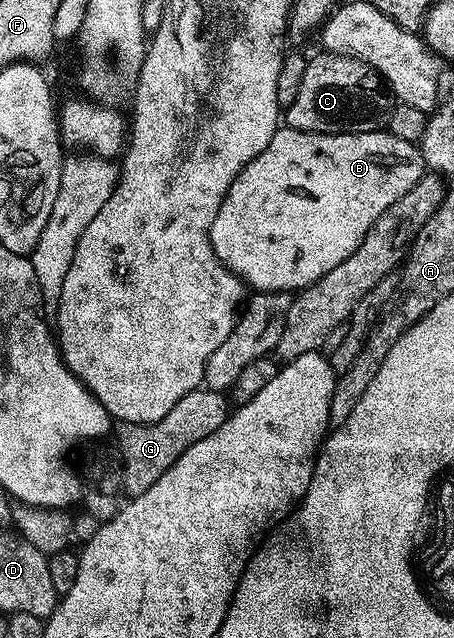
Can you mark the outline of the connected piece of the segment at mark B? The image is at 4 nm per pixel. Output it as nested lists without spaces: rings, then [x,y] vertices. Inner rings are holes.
[[[287,121],[277,122],[276,129],[270,133],[266,149],[262,149],[262,153],[258,153],[258,157],[254,157],[254,161],[245,165],[230,185],[224,198],[224,204],[218,209],[212,222],[212,228],[208,231],[218,261],[222,261],[222,265],[226,265],[226,269],[230,269],[239,279],[244,280],[253,292],[287,291],[295,293],[309,287],[311,283],[318,281],[318,277],[330,273],[330,269],[338,269],[338,265],[342,265],[342,261],[346,261],[346,257],[350,257],[350,253],[354,253],[354,249],[358,249],[358,245],[364,240],[366,233],[374,225],[378,216],[386,209],[390,209],[390,205],[394,205],[394,201],[398,201],[398,197],[402,197],[402,193],[406,193],[406,189],[410,189],[424,176],[426,166],[417,143],[417,136],[406,135],[391,125],[367,127],[366,129],[319,131],[299,127]]]

